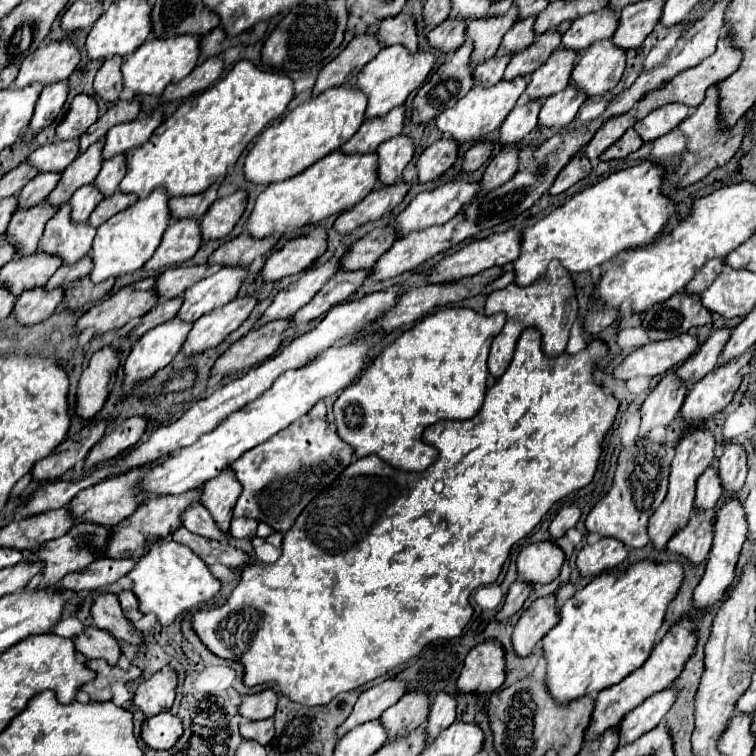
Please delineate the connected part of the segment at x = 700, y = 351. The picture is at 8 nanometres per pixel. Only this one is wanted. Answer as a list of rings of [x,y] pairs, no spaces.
[[[723,326],[723,328],[715,328],[711,330],[711,334],[707,336],[707,340],[697,348],[697,352],[683,364],[677,368],[677,374],[683,382],[687,382],[689,386],[693,386],[699,378],[703,378],[709,370],[713,370],[717,366],[719,354],[725,348],[725,342],[729,340],[733,328]]]

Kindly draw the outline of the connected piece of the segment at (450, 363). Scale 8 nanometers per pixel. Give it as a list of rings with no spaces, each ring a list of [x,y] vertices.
[[[447,308],[425,316],[417,326],[405,330],[395,342],[385,346],[365,368],[365,372],[347,386],[335,400],[337,434],[355,448],[355,454],[377,454],[395,470],[421,472],[437,458],[437,450],[423,444],[421,434],[429,424],[439,420],[469,420],[473,418],[485,398],[487,390],[487,352],[493,338],[501,332],[505,314],[477,314],[471,308]]]

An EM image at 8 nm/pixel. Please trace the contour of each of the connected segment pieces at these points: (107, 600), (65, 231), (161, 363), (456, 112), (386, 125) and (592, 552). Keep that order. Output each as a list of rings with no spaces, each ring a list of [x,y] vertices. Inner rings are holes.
[[[99,594],[93,600],[91,616],[97,628],[107,630],[113,638],[129,642],[129,644],[141,644],[143,636],[135,630],[135,626],[123,616],[119,600],[115,594]]]
[[[65,204],[65,206],[47,222],[45,232],[43,232],[43,238],[41,238],[41,242],[39,242],[39,250],[61,256],[61,258],[63,258],[63,264],[75,264],[75,262],[81,260],[85,254],[89,254],[93,238],[95,238],[95,228],[89,226],[89,220],[87,220],[87,222],[73,222],[73,218],[71,218],[71,206]]]
[[[173,318],[145,332],[135,342],[131,354],[125,360],[123,390],[135,388],[143,380],[151,378],[157,370],[165,368],[181,350],[191,328],[191,322],[181,322],[179,318]]]
[[[527,76],[513,78],[513,80],[499,80],[497,84],[485,88],[481,84],[475,84],[467,96],[463,96],[453,108],[447,108],[437,116],[437,128],[445,134],[455,138],[459,144],[471,144],[481,138],[485,138],[489,132],[497,130],[501,122],[507,118],[507,114],[513,110],[519,96],[525,92],[525,86],[529,84]]]
[[[397,106],[385,116],[365,120],[363,126],[355,132],[355,136],[341,146],[341,152],[343,150],[345,150],[345,154],[375,152],[381,142],[401,134],[401,130],[405,126],[405,120],[407,120],[405,106]]]
[[[599,538],[593,544],[585,544],[577,554],[577,568],[581,576],[597,576],[607,570],[615,570],[627,558],[627,546],[617,538]]]

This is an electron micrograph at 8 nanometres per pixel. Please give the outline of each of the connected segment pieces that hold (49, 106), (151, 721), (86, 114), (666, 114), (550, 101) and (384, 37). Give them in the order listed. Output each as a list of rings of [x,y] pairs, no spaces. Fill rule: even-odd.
[[[55,82],[53,86],[45,86],[39,100],[37,100],[37,106],[35,106],[35,114],[33,114],[33,120],[31,124],[27,126],[27,132],[25,132],[25,140],[31,140],[41,128],[49,126],[55,116],[59,114],[61,106],[65,104],[67,100],[67,94],[69,94],[69,86],[67,82]]]
[[[161,712],[143,722],[141,738],[153,750],[169,750],[181,738],[181,720],[169,712]]]
[[[79,94],[73,98],[65,120],[57,126],[57,138],[59,140],[75,140],[95,120],[97,120],[97,102],[87,94]]]
[[[667,104],[647,114],[633,128],[643,138],[643,142],[653,142],[673,132],[687,118],[687,114],[689,114],[689,108],[685,104]]]
[[[569,84],[565,90],[545,98],[539,114],[539,124],[541,126],[569,124],[585,100],[587,100],[585,94],[581,94],[581,90],[573,90],[573,84]]]
[[[399,12],[393,18],[385,18],[379,26],[377,36],[383,46],[403,44],[409,52],[417,52],[417,24],[409,12]]]

